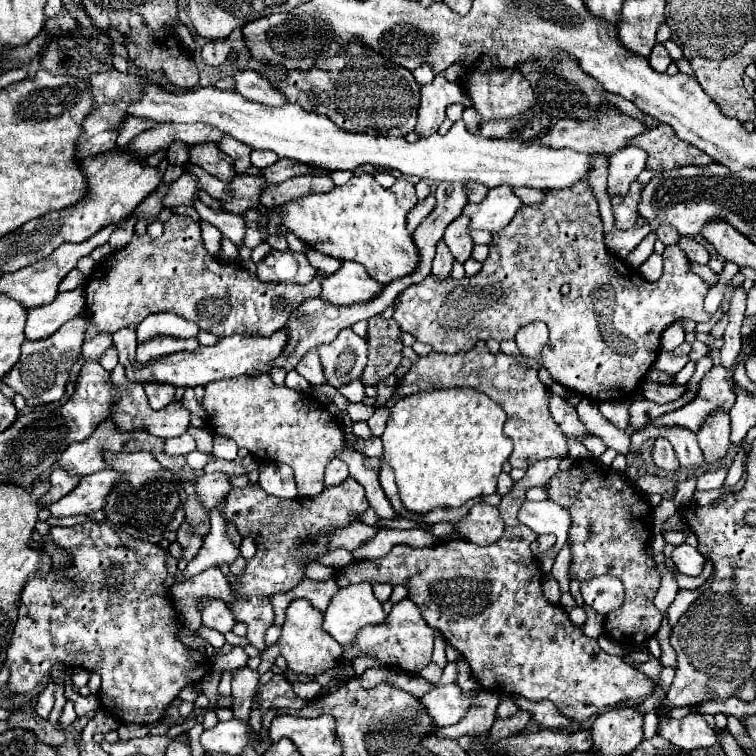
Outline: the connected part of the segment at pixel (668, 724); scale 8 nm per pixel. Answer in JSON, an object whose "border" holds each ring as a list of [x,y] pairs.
{"border":[[[690,713],[682,719],[660,717],[658,735],[684,751],[692,751],[698,747],[712,747],[716,743],[714,729],[708,727],[708,723],[700,713]]]}

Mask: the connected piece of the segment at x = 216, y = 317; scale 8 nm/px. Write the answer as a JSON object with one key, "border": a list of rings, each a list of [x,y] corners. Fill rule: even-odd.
{"border":[[[172,215],[170,221],[164,223],[164,235],[162,235],[162,237],[150,239],[148,235],[134,235],[132,241],[130,241],[124,249],[114,251],[110,257],[106,257],[104,261],[100,261],[100,263],[94,267],[92,275],[90,275],[88,281],[86,281],[86,289],[84,289],[84,293],[86,293],[86,309],[84,309],[84,315],[86,315],[86,319],[88,319],[86,339],[92,339],[94,335],[100,335],[100,333],[114,333],[114,331],[118,331],[118,329],[122,329],[122,327],[136,327],[136,325],[140,325],[142,319],[144,319],[146,315],[150,315],[150,313],[174,313],[174,315],[178,315],[178,317],[184,317],[184,319],[188,319],[188,321],[194,321],[200,329],[212,333],[212,335],[216,335],[216,337],[226,337],[226,335],[236,335],[236,333],[238,333],[238,335],[262,335],[262,337],[266,337],[266,335],[272,335],[274,331],[278,331],[278,329],[284,327],[284,323],[288,321],[288,317],[290,317],[290,313],[292,313],[292,307],[296,307],[300,301],[304,301],[304,299],[308,299],[308,297],[318,297],[320,291],[322,291],[320,279],[314,279],[314,281],[310,281],[308,285],[262,283],[262,281],[258,281],[256,275],[250,275],[242,265],[238,265],[238,263],[226,263],[226,261],[214,259],[214,257],[204,249],[204,243],[202,243],[202,237],[200,237],[200,223],[192,221],[192,219],[186,217],[186,215]],[[274,301],[282,301],[284,307],[280,307],[280,309],[274,307]]]}

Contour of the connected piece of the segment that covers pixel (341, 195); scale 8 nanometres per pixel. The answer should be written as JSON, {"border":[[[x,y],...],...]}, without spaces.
{"border":[[[360,175],[352,177],[346,185],[334,187],[330,193],[312,193],[308,197],[302,197],[298,201],[286,203],[282,207],[284,221],[280,227],[280,233],[284,235],[286,229],[294,231],[302,241],[306,241],[312,249],[346,261],[356,261],[366,267],[368,275],[382,285],[392,283],[394,279],[402,279],[406,275],[412,275],[418,267],[418,247],[412,239],[412,233],[406,229],[406,215],[408,211],[418,203],[414,185],[400,179],[390,189],[384,189],[378,185],[378,181],[372,175]]]}

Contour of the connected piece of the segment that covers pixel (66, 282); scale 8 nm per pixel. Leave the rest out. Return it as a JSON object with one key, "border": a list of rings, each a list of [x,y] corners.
{"border":[[[74,269],[70,275],[66,275],[66,279],[62,279],[62,283],[60,283],[58,287],[58,292],[80,289],[80,287],[84,285],[84,279],[86,279],[86,277],[84,277],[78,269]]]}

